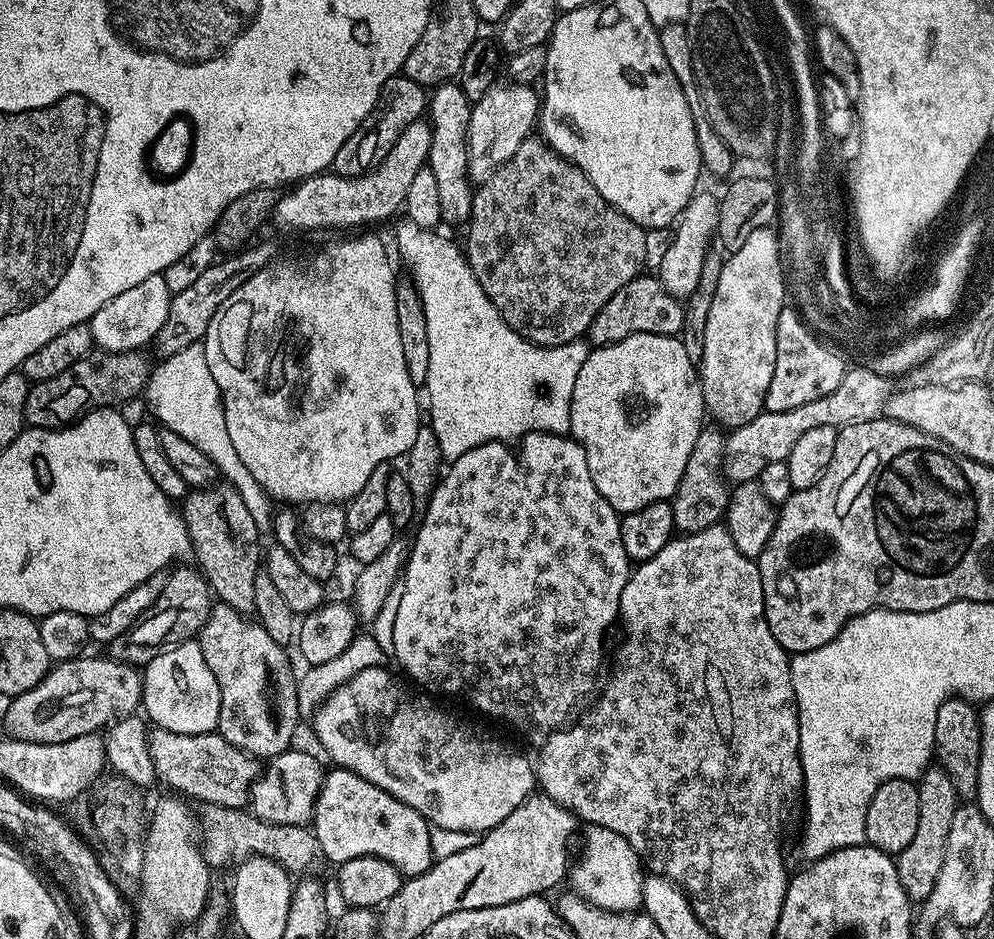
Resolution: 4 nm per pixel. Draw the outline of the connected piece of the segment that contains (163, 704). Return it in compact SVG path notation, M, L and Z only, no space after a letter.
M195 639L173 644L157 651L145 668L143 711L152 712L152 720L165 732L174 734L206 734L217 731L220 695L218 682L202 658L202 650Z

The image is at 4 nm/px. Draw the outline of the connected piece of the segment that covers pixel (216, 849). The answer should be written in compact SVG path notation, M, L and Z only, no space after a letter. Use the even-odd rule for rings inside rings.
M205 803L198 812L198 827L204 860L209 869L224 868L227 864L239 866L252 856L265 856L278 862L289 874L304 874L315 860L318 860L316 834L311 827L299 824L269 824L259 820L244 808L227 808L218 804ZM300 872L300 873L296 873Z

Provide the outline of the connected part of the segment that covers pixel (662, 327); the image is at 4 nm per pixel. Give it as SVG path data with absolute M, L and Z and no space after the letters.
M641 274L626 282L626 286L622 286L622 290L618 290L618 294L614 294L614 298L610 298L610 302L606 302L598 314L594 314L594 322L590 322L586 333L593 345L617 344L634 334L679 337L685 331L681 297L670 294L670 290L666 290L655 275L648 275L652 274Z

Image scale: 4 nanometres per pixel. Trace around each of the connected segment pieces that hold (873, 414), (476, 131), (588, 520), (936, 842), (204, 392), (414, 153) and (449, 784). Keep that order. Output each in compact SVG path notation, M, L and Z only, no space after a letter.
M868 368L847 369L838 389L830 395L806 402L792 410L763 411L751 422L729 431L724 444L724 474L733 485L755 481L770 462L787 460L794 443L817 426L844 427L847 424L877 419L884 410L884 404L894 391L892 378L880 375Z
M496 82L486 90L480 100L472 104L468 127L468 179L473 182L489 180L522 146L522 142L533 135L540 114L541 97L531 84Z
M530 432L519 441L518 447L517 452L511 452L507 443L498 440L479 444L451 461L437 479L419 517L420 529L416 532L416 541L411 541L402 572L404 593L394 623L393 657L424 687L421 689L432 694L441 692L444 696L465 696L482 715L493 716L504 724L517 724L530 739L543 742L553 732L563 729L573 719L572 711L592 691L592 695L597 691L600 667L604 664L604 635L612 624L614 628L620 615L620 599L630 575L630 561L622 546L620 516L610 502L598 494L582 446L564 434Z
M930 766L925 770L923 776L918 781L918 830L914 833L914 838L906 850L902 850L895 857L896 869L898 870L898 882L902 882L902 890L908 895L909 901L923 902L930 897L930 892L934 890L934 884L941 873L943 858L946 853L946 840L949 837L950 826L958 805L958 797L954 790L954 782L939 766Z
M203 343L186 346L186 350L178 350L178 354L163 357L159 362L161 364L157 363L148 376L148 387L142 393L148 401L149 413L153 417L157 416L155 419L167 431L186 438L186 442L202 450L202 454L215 466L217 473L234 490L238 490L246 511L250 513L250 518L254 518L254 526L261 533L271 533L274 528L273 501L258 482L258 478L254 478L254 474L246 470L246 462L242 462L238 450L234 450L234 442L230 442L230 434L226 434L224 403L220 401L218 382L214 382L214 374L210 374L210 366L206 363Z
M421 118L410 122L410 126L398 134L398 142L394 142L390 154L369 172L360 176L338 176L326 171L318 176L307 176L288 190L293 192L285 196L283 193L277 199L274 224L276 220L280 228L354 228L378 220L391 221L403 209L410 181L427 165L431 137L431 123Z
M384 666L368 668L358 674L354 674L346 683L337 686L326 698L324 704L317 709L314 717L316 736L320 739L321 746L328 751L328 756L333 760L331 762L333 765L341 768L349 768L351 772L357 772L358 775L366 778L374 786L386 790L394 798L401 800L403 804L409 804L414 810L418 810L423 814L429 825L437 828L445 828L446 830L466 830L467 832L483 834L489 828L501 824L526 797L533 795L534 785L536 784L536 773L531 759L527 760L522 753L515 752L514 749L507 748L506 745L499 744L496 740L475 740L472 737L471 730L466 725L459 724L446 709L439 708L432 701L435 699L431 695L420 694L424 696L412 697L385 668Z

